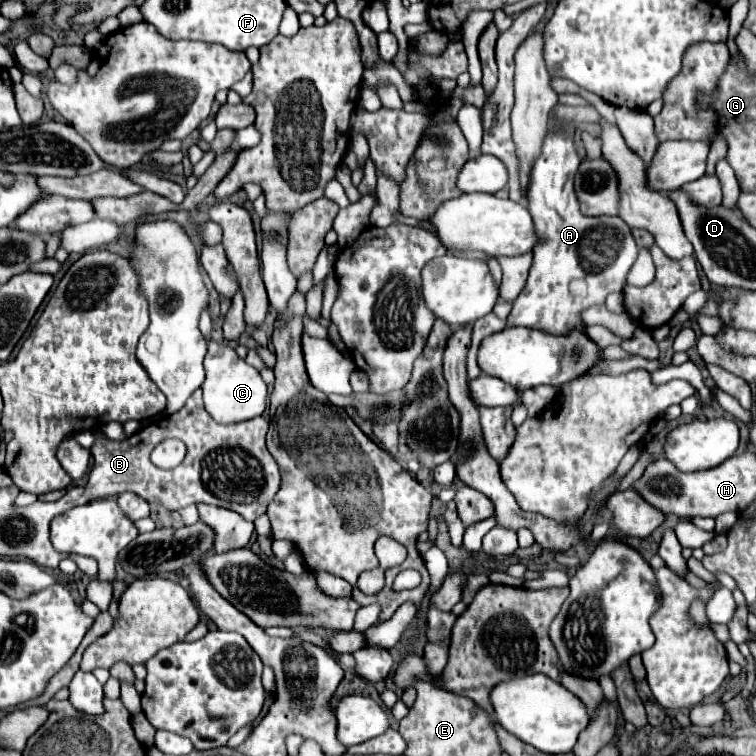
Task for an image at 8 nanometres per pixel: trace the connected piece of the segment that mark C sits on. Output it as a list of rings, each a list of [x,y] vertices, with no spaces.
[[[209,339],[209,349],[205,357],[205,381],[201,385],[203,389],[203,401],[207,413],[219,421],[219,423],[239,423],[253,419],[265,411],[267,401],[267,385],[261,379],[259,371],[247,365],[235,349],[231,349],[227,343],[215,343]]]

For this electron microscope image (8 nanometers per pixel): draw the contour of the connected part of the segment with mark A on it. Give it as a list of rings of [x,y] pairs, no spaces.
[[[551,119],[551,127],[565,129],[561,133],[547,133],[543,141],[543,151],[533,165],[531,183],[527,189],[527,209],[533,217],[535,235],[539,235],[539,243],[533,247],[533,265],[529,271],[529,279],[525,289],[513,301],[513,309],[507,317],[509,327],[529,327],[539,329],[551,335],[567,335],[569,331],[581,331],[587,325],[581,319],[581,313],[593,305],[603,305],[605,297],[613,291],[621,291],[625,285],[625,277],[631,265],[637,259],[637,245],[631,235],[631,227],[623,223],[617,215],[599,215],[599,217],[585,217],[579,211],[579,203],[573,191],[573,175],[579,167],[579,155],[573,145],[575,123]]]

